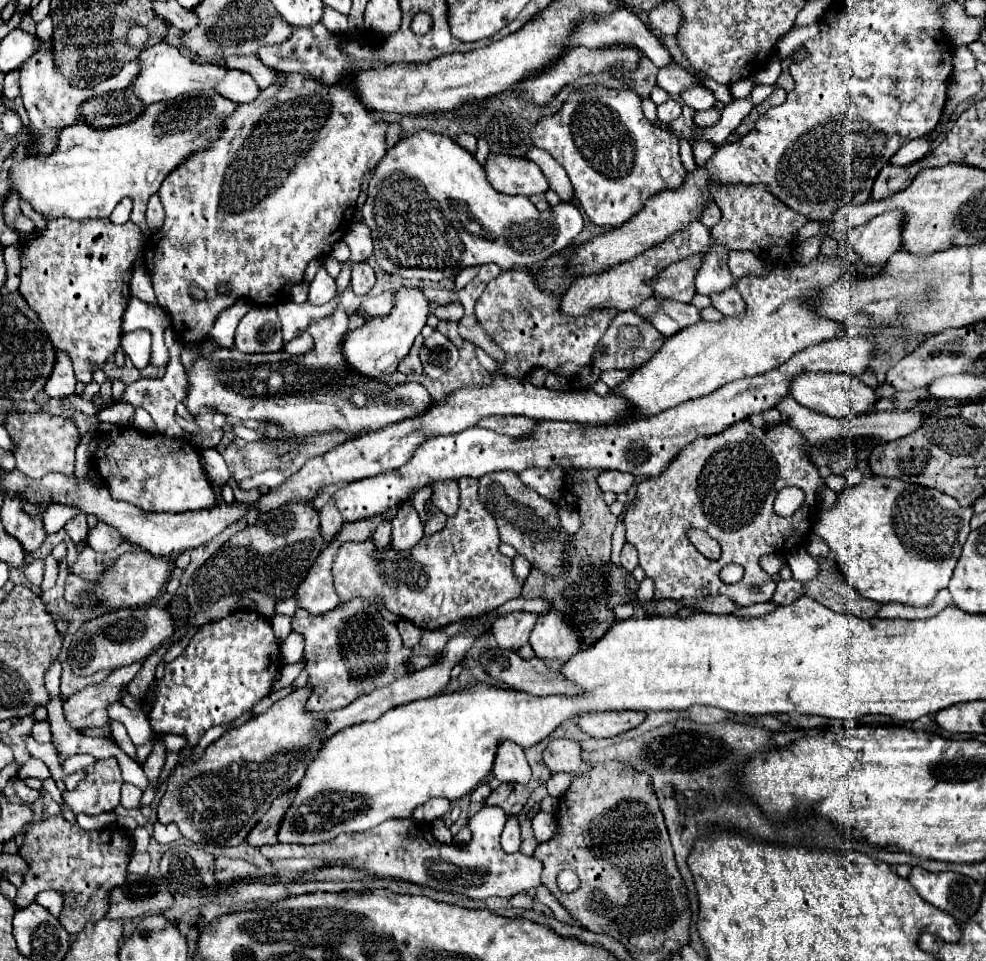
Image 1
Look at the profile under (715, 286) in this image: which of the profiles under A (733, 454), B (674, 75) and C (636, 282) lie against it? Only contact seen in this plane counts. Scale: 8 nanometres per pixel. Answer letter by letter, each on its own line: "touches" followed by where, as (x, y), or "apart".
A: apart
B: apart
C: touches (710, 247)

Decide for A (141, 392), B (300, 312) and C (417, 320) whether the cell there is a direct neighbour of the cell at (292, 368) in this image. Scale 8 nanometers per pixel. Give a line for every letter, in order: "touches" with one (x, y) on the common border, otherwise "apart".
A: touches (189, 384)
B: touches (321, 317)
C: touches (347, 366)

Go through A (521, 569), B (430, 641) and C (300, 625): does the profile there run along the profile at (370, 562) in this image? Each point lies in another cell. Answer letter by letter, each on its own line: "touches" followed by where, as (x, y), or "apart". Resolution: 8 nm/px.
A: touches (514, 571)
B: touches (432, 630)
C: touches (360, 597)

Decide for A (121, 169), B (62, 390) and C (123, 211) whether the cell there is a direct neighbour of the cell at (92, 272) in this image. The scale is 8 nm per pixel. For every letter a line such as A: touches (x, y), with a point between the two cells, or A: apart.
A: touches (77, 219)
B: touches (69, 361)
C: touches (118, 224)

